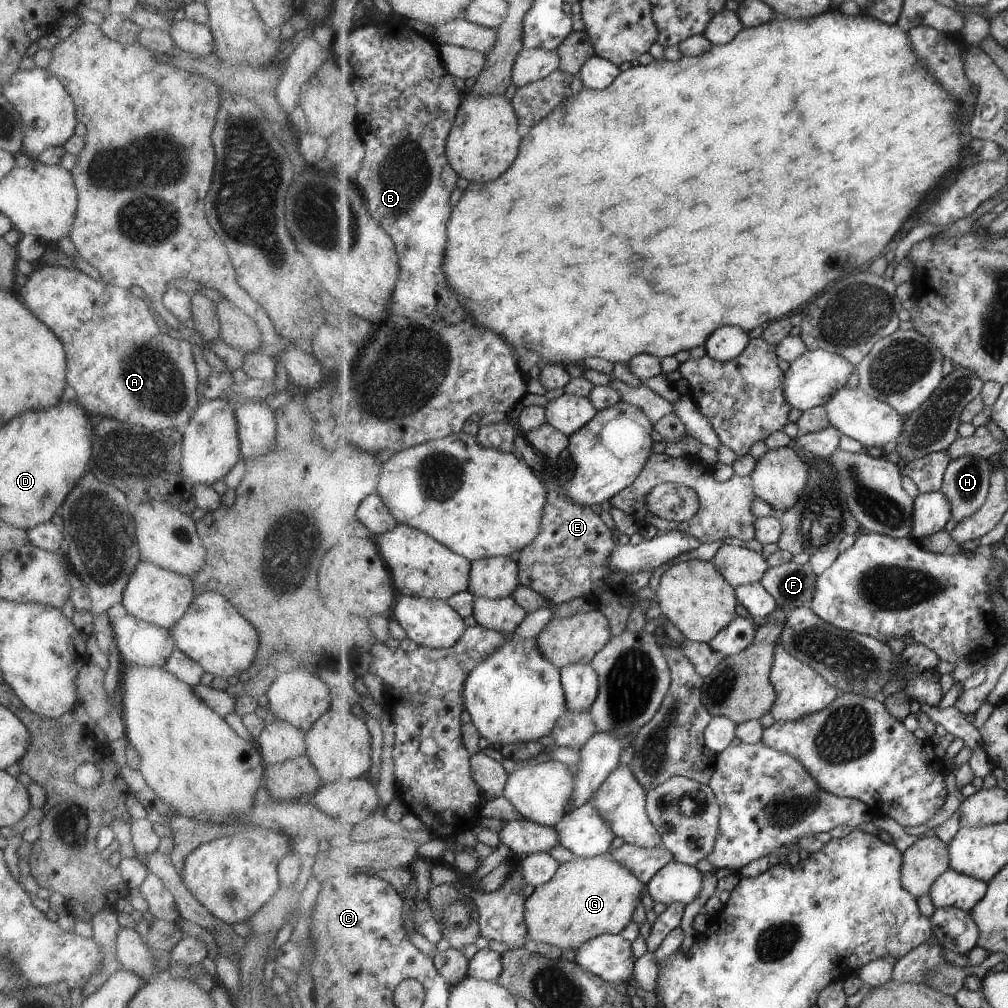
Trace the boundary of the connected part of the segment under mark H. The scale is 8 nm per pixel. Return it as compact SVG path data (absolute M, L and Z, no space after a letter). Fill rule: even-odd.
M965 455L951 461L941 487L952 502L953 520L961 522L974 515L990 494L995 459Z

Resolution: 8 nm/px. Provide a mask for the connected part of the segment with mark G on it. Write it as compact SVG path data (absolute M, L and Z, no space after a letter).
M610 852L594 857L577 857L563 863L557 874L545 884L538 886L526 899L526 923L528 928L527 946L531 943L545 943L565 950L577 950L589 939L604 934L620 934L633 918L637 904L641 902L641 890L645 878L632 873L618 861L614 861Z

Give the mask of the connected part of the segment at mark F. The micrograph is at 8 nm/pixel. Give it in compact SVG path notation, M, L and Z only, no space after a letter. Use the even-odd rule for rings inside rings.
M791 561L771 567L762 578L765 588L775 597L778 608L791 614L796 608L808 606L816 591L818 576L811 570L811 564L798 565Z

